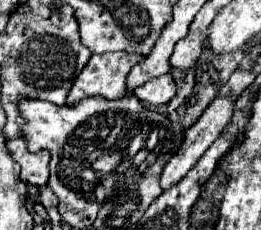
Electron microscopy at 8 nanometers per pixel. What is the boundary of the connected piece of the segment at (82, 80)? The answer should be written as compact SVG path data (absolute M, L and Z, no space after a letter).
M115 51L91 55L79 77L75 79L67 105L75 105L85 97L105 97L105 99L121 99L125 97L125 81L127 73L135 63L139 63L143 55Z

